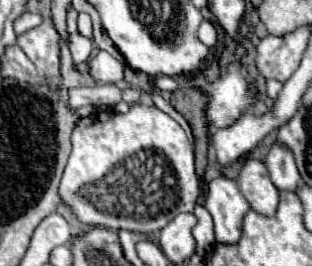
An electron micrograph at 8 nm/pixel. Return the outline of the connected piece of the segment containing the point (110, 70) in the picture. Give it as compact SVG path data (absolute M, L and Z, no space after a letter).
M99 50L89 62L87 62L89 74L95 78L95 82L119 82L123 80L123 64L115 60L111 54Z

